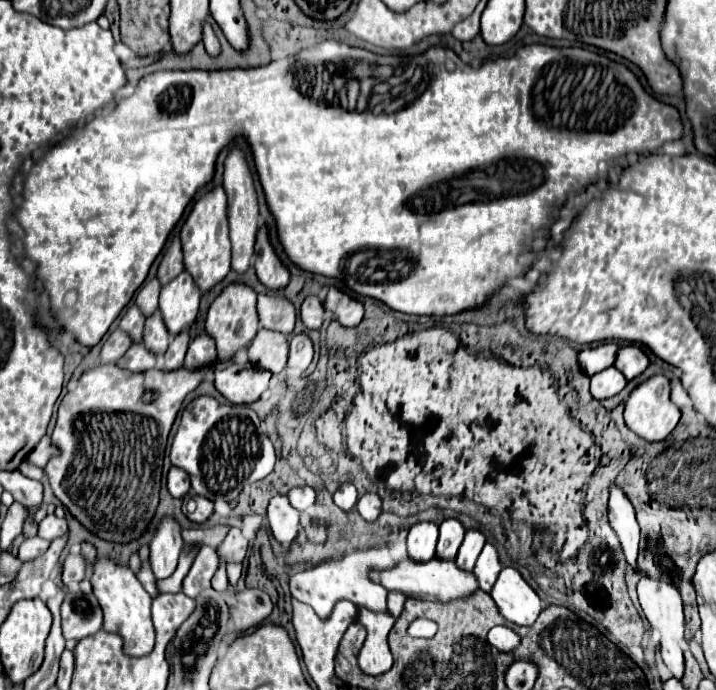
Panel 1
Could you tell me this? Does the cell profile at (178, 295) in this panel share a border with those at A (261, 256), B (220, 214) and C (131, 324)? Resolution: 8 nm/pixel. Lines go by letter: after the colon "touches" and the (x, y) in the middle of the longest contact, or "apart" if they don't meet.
A: apart
B: touches (194, 280)
C: apart

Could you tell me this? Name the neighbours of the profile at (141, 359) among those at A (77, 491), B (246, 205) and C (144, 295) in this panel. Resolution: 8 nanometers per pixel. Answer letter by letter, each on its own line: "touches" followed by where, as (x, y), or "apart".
A: touches (135, 372)
B: apart
C: apart

